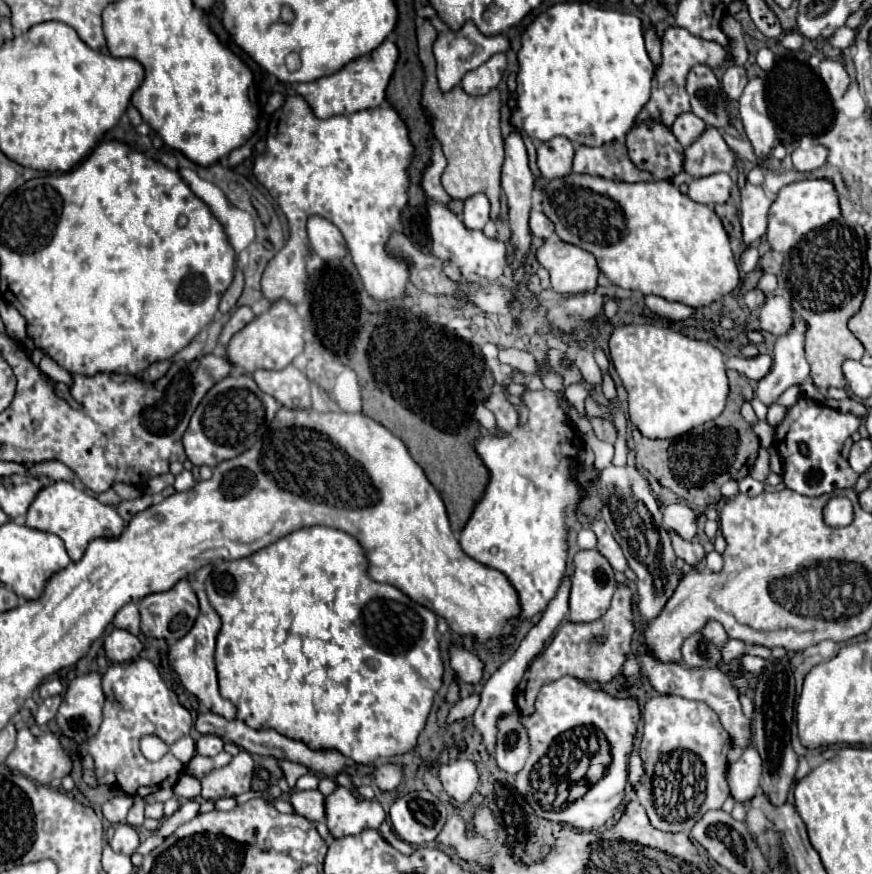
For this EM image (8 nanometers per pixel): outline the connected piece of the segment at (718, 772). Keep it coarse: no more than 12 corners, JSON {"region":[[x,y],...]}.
{"region":[[647,701],[635,793],[655,829],[721,809],[731,737],[707,703]]}

